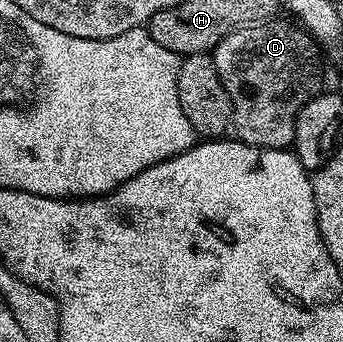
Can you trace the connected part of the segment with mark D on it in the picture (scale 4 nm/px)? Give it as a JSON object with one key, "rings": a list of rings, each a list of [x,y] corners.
{"rings":[[[272,19],[269,21],[259,21],[256,25],[246,25],[237,31],[233,31],[229,35],[225,35],[225,39],[221,39],[215,45],[213,56],[215,58],[215,66],[217,67],[217,75],[221,79],[221,83],[225,87],[225,91],[231,100],[231,123],[233,133],[240,141],[244,141],[247,145],[252,145],[258,149],[291,149],[295,144],[295,124],[297,123],[297,115],[301,111],[301,107],[310,99],[320,92],[321,85],[315,80],[319,77],[319,51],[320,46],[317,44],[303,25],[296,23],[294,20],[279,21],[280,19]]]}

